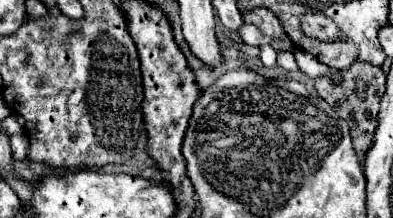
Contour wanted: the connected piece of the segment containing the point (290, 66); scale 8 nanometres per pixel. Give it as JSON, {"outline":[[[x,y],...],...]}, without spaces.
{"outline":[[[278,52],[276,62],[278,62],[278,66],[282,66],[288,72],[296,72],[298,70],[298,66],[296,66],[296,62],[292,58],[292,52]]]}

